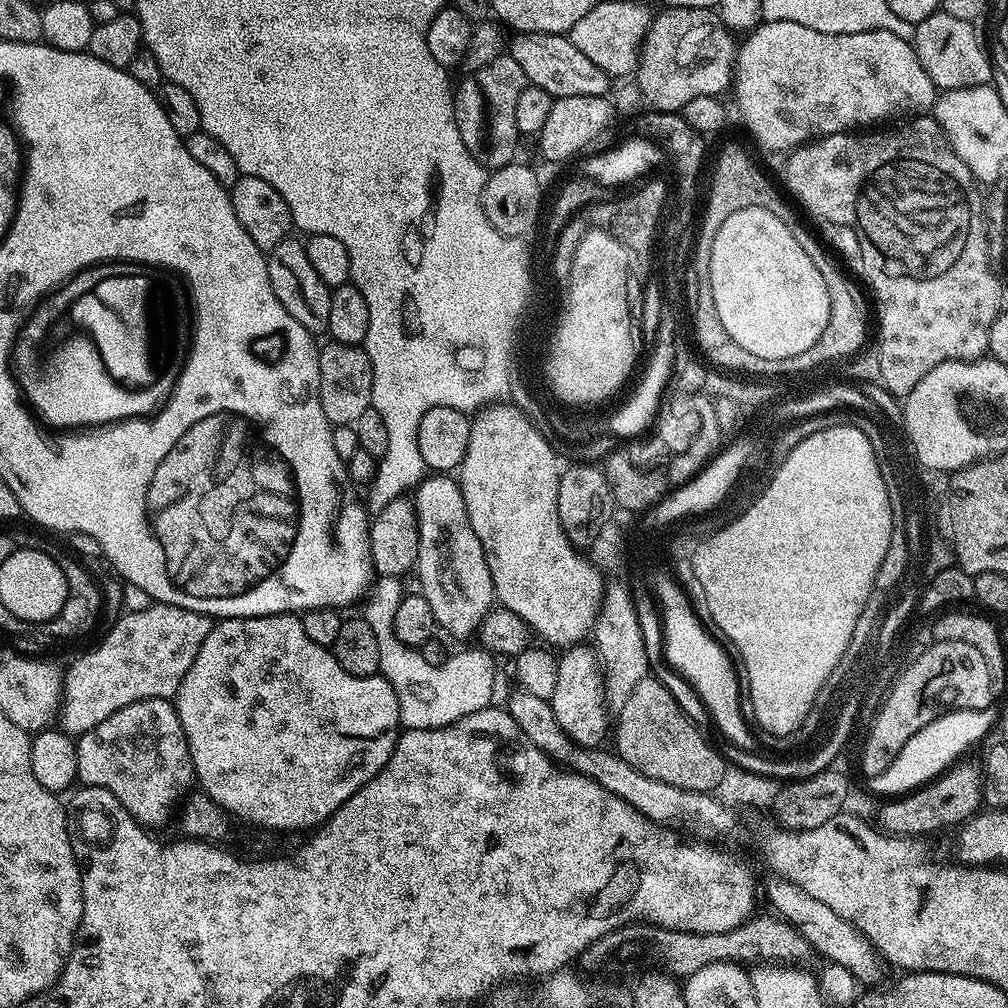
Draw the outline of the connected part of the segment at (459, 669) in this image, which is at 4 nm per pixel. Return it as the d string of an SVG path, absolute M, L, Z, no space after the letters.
M381 576L371 581L366 595L363 597L364 612L362 619L374 630L378 637L378 658L380 659L379 675L390 682L400 707L400 722L405 729L410 728L445 728L447 724L456 724L464 716L474 714L478 710L489 707L493 703L492 691L496 688L496 664L494 656L483 650L476 652L460 652L452 654L446 666L433 667L422 658L419 650L408 648L394 634L394 614L406 595L401 577Z

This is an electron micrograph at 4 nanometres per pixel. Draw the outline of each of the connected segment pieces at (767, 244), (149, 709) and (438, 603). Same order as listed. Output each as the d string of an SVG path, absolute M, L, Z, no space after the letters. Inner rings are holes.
M764 208L738 210L722 222L710 250L708 273L714 306L718 306L718 318L722 318L726 334L730 334L732 342L750 350L750 354L766 359L792 358L802 354L802 350L810 350L810 346L818 342L822 330L826 330L830 318L830 295L826 282L822 282L822 274L818 274L818 266L814 266L806 250L798 246L784 221Z
M171 699L139 700L130 706L122 706L106 722L98 722L94 730L79 733L76 740L78 754L77 781L90 788L105 788L122 802L122 806L141 826L164 824L172 816L172 807L188 783L193 783L194 773L188 743L182 730L182 722Z
M432 474L414 488L414 505L418 520L418 558L415 575L420 575L419 591L430 602L434 618L441 629L452 636L475 633L494 607L496 591L490 578L488 556L470 526L466 502L459 483L448 474Z

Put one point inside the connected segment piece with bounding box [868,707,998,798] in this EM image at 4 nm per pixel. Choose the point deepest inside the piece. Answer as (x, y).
(931, 751)

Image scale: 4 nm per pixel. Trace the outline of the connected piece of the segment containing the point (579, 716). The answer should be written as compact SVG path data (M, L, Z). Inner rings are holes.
M574 646L567 649L564 656L562 654L559 657L557 689L554 690L550 701L554 716L563 732L576 746L583 749L595 749L600 744L599 740L603 738L608 726L608 719L610 719L604 701L604 687L603 679L600 677L600 668L596 663L593 651L589 650L584 649L584 646Z

